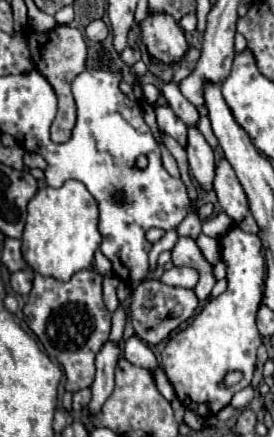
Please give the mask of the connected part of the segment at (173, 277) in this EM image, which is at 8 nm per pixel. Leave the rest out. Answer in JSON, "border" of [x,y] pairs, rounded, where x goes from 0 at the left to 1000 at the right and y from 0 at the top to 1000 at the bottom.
{"border":[[[631,611],[617,620],[602,620],[588,629],[588,643],[602,652],[624,652],[624,657],[675,657],[675,661],[704,661],[712,648],[726,643],[726,625],[697,611]]]}

